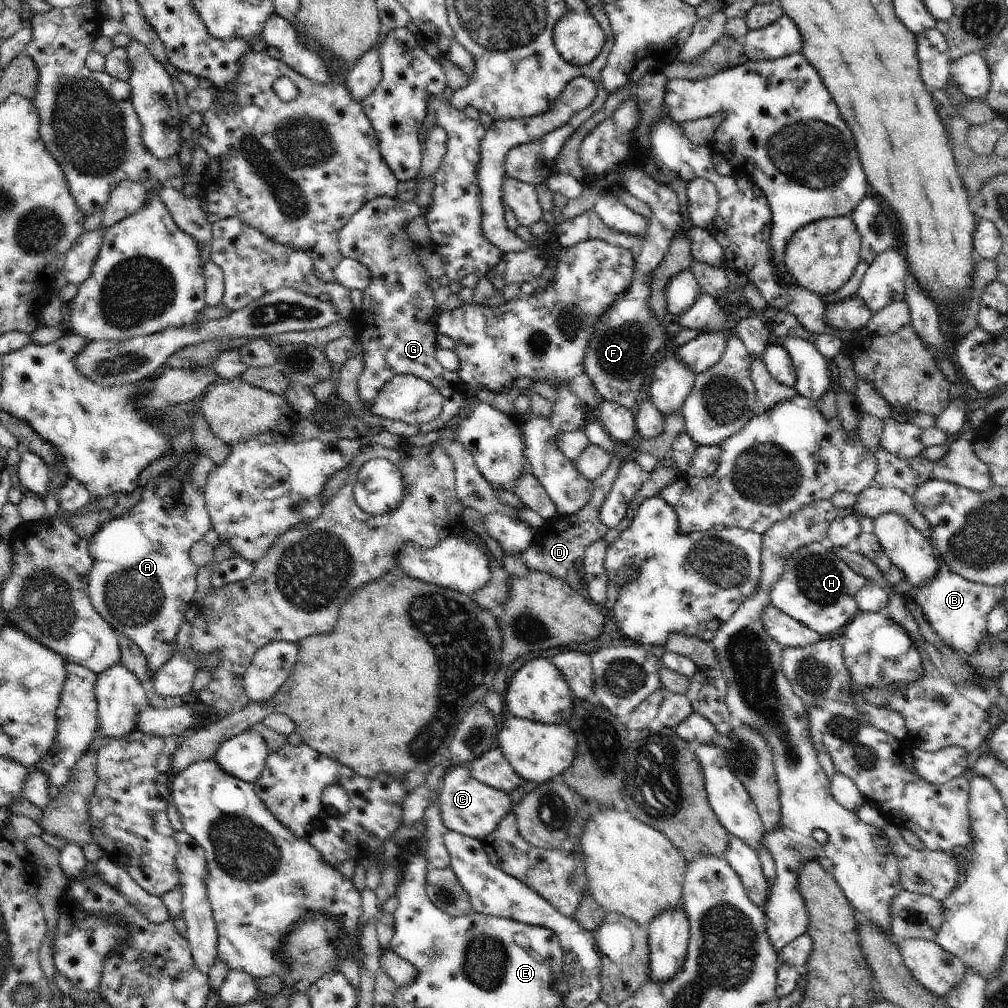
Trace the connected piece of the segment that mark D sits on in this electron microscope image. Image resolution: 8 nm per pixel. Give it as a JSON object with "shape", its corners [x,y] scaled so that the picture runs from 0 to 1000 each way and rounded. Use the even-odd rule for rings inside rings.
{"shape":[[[581,416],[578,424],[583,438],[592,441],[597,446],[605,450],[605,464],[601,465],[588,480],[588,489],[584,499],[567,512],[553,512],[550,516],[541,518],[529,532],[526,542],[519,548],[520,558],[528,566],[544,568],[549,572],[560,574],[570,586],[578,586],[579,575],[577,574],[576,563],[581,545],[590,538],[597,536],[603,528],[593,514],[594,502],[599,498],[599,494],[606,487],[607,479],[619,459],[611,448],[611,439],[600,429],[599,425],[591,417]]]}

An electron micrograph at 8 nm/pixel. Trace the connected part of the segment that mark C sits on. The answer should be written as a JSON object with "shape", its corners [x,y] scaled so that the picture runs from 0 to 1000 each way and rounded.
{"shape":[[[464,760],[443,763],[434,794],[438,796],[440,817],[452,824],[478,834],[510,802],[506,788],[468,772]]]}

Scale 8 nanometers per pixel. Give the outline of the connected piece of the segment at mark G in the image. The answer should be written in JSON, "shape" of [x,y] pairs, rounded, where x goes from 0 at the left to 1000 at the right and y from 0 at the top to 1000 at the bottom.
{"shape":[[[373,195],[353,210],[353,212],[341,223],[336,230],[336,245],[341,254],[353,257],[363,263],[367,268],[367,282],[360,288],[360,299],[356,304],[355,312],[360,314],[355,319],[361,321],[359,332],[354,334],[362,345],[361,367],[354,377],[355,393],[361,402],[370,402],[377,386],[392,373],[411,372],[420,375],[423,379],[429,380],[441,395],[437,412],[426,420],[415,420],[408,422],[401,418],[392,418],[385,415],[372,415],[373,419],[380,427],[397,434],[407,434],[412,431],[423,431],[433,429],[440,424],[440,421],[450,414],[461,400],[462,382],[454,373],[453,369],[442,367],[437,359],[433,357],[432,349],[436,346],[434,327],[436,323],[436,312],[433,310],[433,300],[431,299],[431,286],[427,283],[430,276],[425,273],[423,266],[417,261],[415,253],[415,242],[409,238],[404,231],[403,225],[415,214],[419,212],[415,200],[402,200],[394,195]]]}

